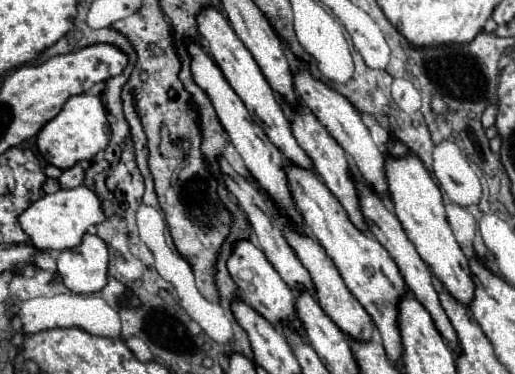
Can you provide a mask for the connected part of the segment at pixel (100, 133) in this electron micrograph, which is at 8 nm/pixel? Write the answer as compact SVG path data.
M73 95L65 101L59 115L47 121L45 127L39 131L37 149L47 163L65 171L75 163L89 161L93 155L103 151L109 143L109 137L111 137L111 129L103 101L95 95Z

